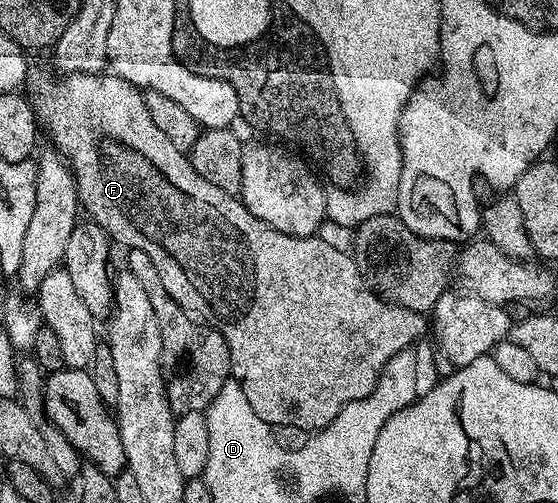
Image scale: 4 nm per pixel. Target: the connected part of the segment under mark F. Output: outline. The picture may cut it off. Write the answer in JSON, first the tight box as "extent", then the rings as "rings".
{"extent":[31,73,427,433],"rings":[[[102,73],[99,75],[67,75],[62,74],[61,79],[48,79],[47,76],[41,75],[33,83],[33,95],[31,94],[31,102],[33,110],[37,112],[37,121],[42,132],[45,131],[49,134],[49,139],[54,148],[60,151],[65,157],[65,162],[73,171],[73,180],[77,183],[77,197],[80,206],[83,208],[92,222],[97,223],[108,233],[110,240],[114,244],[122,243],[125,249],[134,247],[135,249],[143,249],[143,253],[147,253],[147,257],[151,257],[151,265],[155,265],[155,273],[157,274],[156,282],[163,285],[163,289],[167,289],[167,293],[178,303],[184,311],[189,312],[190,315],[196,317],[198,320],[204,321],[208,326],[214,327],[223,337],[223,341],[227,341],[227,349],[229,350],[229,369],[232,378],[236,379],[237,384],[243,389],[243,393],[247,393],[247,401],[251,401],[251,409],[255,409],[255,413],[259,413],[259,417],[268,423],[274,429],[280,427],[298,427],[299,430],[305,431],[304,433],[312,433],[321,431],[328,423],[336,423],[339,413],[347,405],[351,405],[351,401],[359,401],[363,397],[367,397],[367,393],[371,393],[377,387],[379,377],[383,373],[383,369],[387,365],[387,361],[391,361],[391,357],[395,357],[395,353],[400,351],[410,350],[422,338],[421,335],[425,329],[427,331],[427,319],[420,311],[412,311],[411,309],[403,309],[399,305],[389,303],[381,296],[377,295],[367,285],[367,281],[359,273],[357,263],[354,261],[352,254],[348,250],[340,251],[333,243],[328,243],[325,239],[317,239],[319,237],[310,237],[308,239],[297,239],[294,235],[280,232],[279,229],[272,228],[271,225],[265,224],[259,220],[258,217],[253,216],[244,206],[241,199],[236,195],[228,195],[223,189],[219,189],[219,185],[211,185],[211,181],[203,181],[203,177],[199,177],[199,173],[195,173],[195,169],[191,165],[188,154],[186,152],[175,149],[175,145],[171,145],[168,139],[161,130],[155,126],[155,121],[151,121],[151,113],[147,113],[147,105],[145,104],[145,97],[142,88],[137,87],[134,83],[129,83],[126,79],[121,79],[119,76],[112,73]]]}

